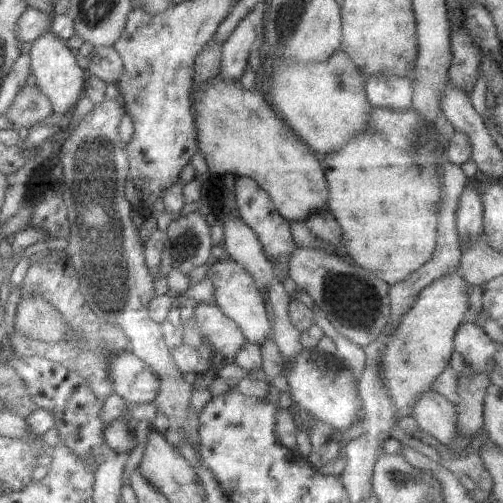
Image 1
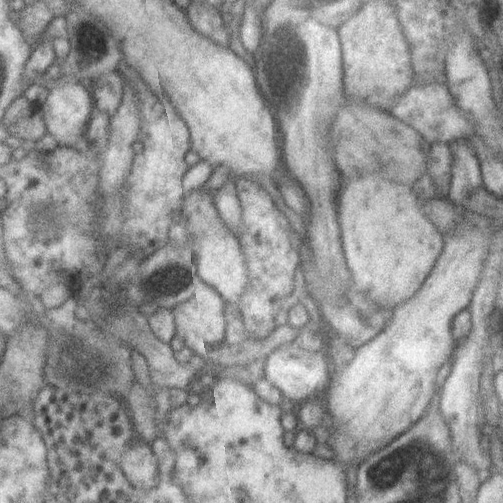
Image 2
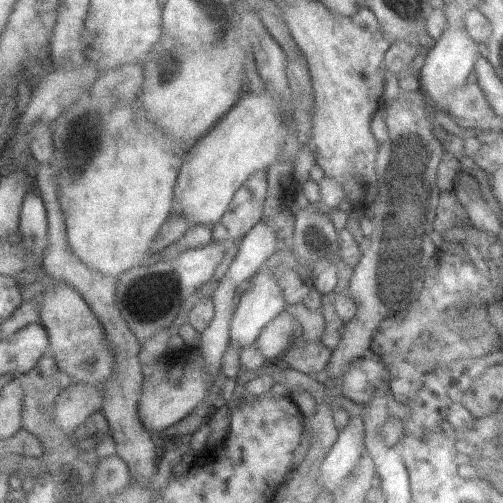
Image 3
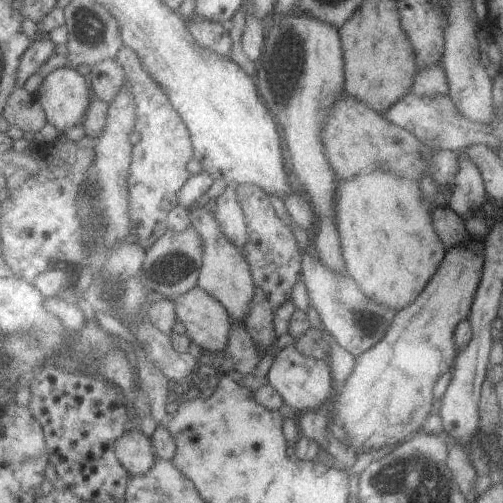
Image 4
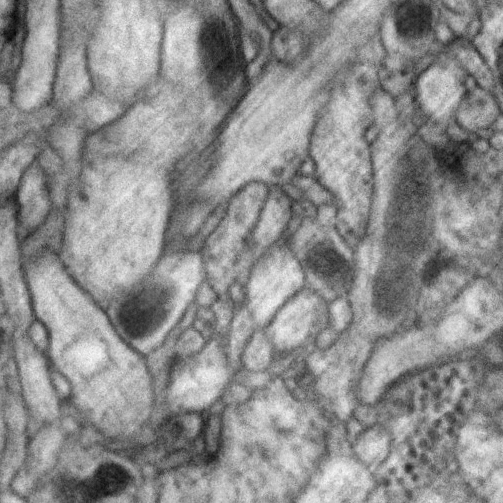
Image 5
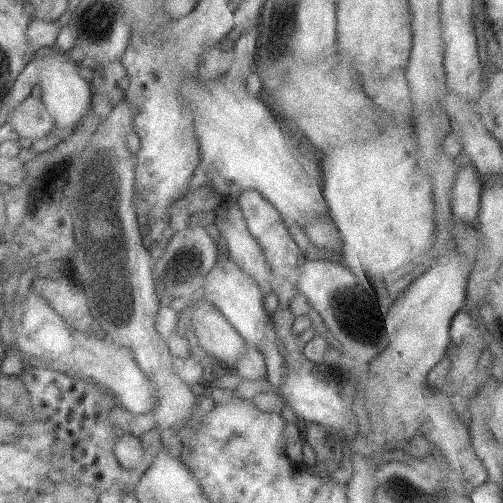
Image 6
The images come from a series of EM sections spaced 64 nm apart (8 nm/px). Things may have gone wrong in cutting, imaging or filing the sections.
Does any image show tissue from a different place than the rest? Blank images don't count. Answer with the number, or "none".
none

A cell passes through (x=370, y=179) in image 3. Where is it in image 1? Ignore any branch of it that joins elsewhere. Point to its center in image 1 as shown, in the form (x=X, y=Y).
(x=159, y=51)

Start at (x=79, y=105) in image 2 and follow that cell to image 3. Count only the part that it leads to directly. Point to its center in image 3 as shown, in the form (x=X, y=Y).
(x=450, y=58)

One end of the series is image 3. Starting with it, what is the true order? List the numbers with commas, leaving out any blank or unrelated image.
3, 1, 6, 5, 4, 2

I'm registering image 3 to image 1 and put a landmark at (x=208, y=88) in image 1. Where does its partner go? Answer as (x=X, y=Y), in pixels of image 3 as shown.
(x=294, y=88)

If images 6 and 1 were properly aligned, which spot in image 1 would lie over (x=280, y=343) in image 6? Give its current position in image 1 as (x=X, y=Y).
(x=275, y=333)

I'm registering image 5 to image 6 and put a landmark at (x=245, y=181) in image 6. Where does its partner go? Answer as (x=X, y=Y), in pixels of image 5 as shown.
(x=262, y=171)

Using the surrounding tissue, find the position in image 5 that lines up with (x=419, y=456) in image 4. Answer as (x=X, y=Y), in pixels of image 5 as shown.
(x=83, y=456)

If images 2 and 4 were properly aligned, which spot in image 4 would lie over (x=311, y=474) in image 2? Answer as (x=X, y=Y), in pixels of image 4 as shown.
(x=312, y=483)

